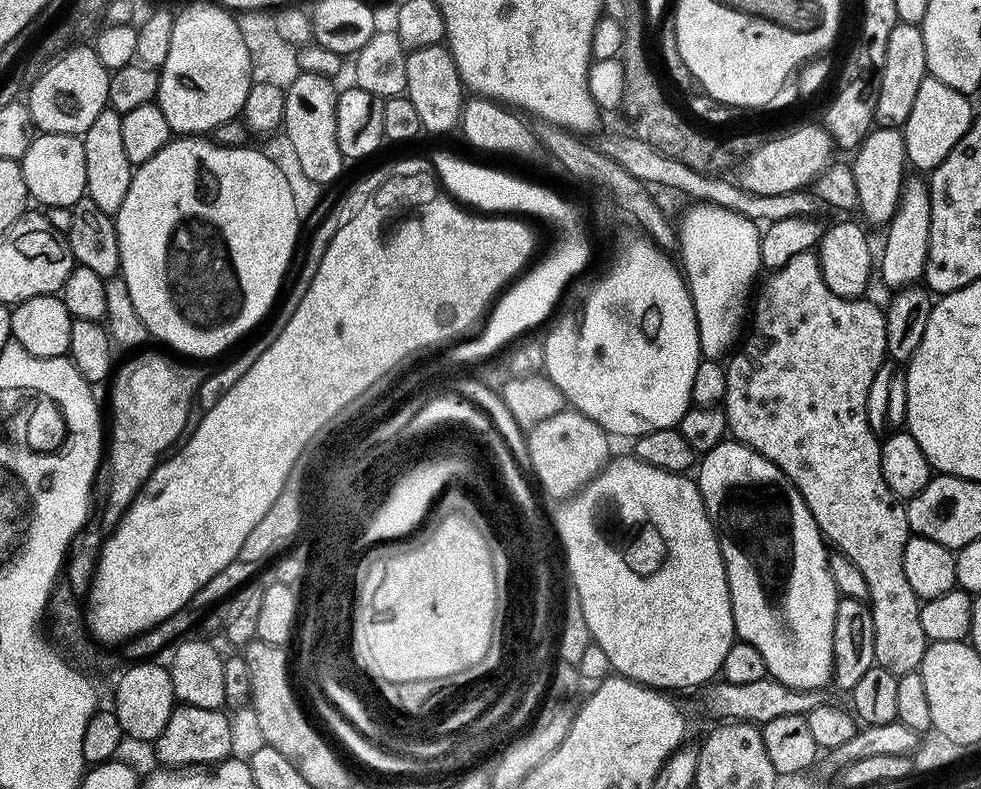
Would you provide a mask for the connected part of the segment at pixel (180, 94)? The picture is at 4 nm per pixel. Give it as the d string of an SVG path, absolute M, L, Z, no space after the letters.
M192 4L189 8L184 8L174 16L174 34L170 34L170 54L166 57L166 62L158 70L162 83L158 86L156 91L155 103L160 105L162 114L166 114L166 122L172 128L173 133L180 136L199 136L201 134L212 134L218 126L222 126L226 122L237 119L243 113L244 103L250 94L250 86L253 84L251 74L250 54L247 53L246 43L242 42L241 31L236 25L236 16L231 12L228 13L226 9L219 8L216 4Z

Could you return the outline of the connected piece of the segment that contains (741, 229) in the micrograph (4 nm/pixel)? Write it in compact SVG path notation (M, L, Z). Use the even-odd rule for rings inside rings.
M705 202L688 205L678 223L678 258L682 263L684 278L688 281L688 293L694 302L700 355L705 360L723 361L737 347L746 328L750 297L757 283L756 275L762 271L762 232L757 221L722 205Z

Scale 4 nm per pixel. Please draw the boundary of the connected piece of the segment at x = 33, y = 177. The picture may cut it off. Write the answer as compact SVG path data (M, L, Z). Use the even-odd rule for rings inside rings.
M40 132L33 135L28 142L26 154L19 161L24 181L28 187L29 197L33 201L44 204L45 209L71 208L73 204L85 199L86 186L86 154L84 141L80 136L70 134L54 134Z

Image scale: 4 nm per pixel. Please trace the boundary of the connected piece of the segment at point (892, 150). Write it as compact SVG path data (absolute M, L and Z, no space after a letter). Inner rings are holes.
M873 127L853 156L856 157L851 157L850 163L857 188L858 212L872 224L887 226L900 205L900 191L906 183L904 168L908 164L908 155L904 133L900 128Z

